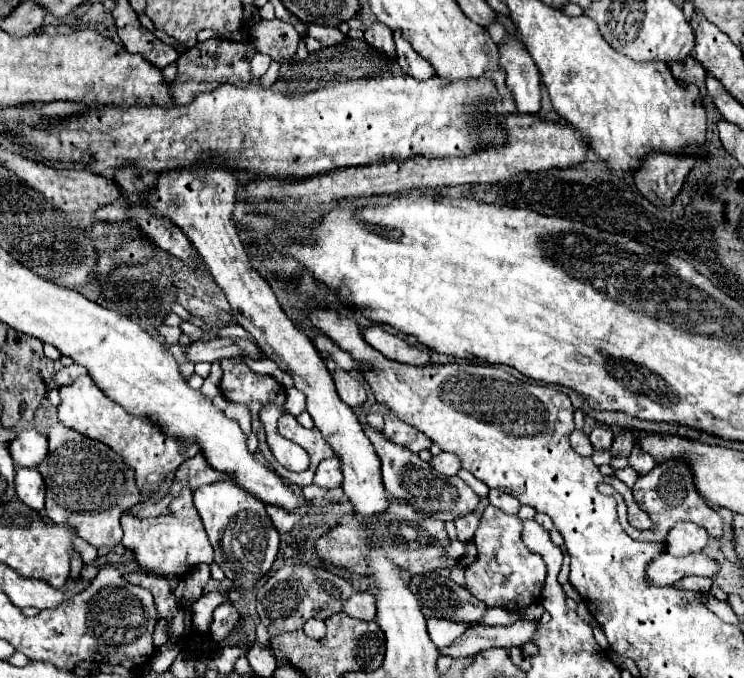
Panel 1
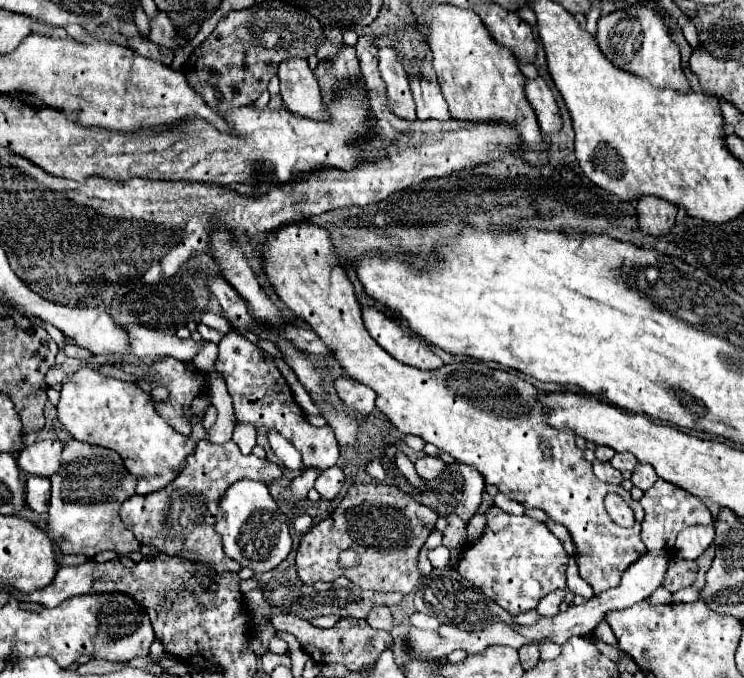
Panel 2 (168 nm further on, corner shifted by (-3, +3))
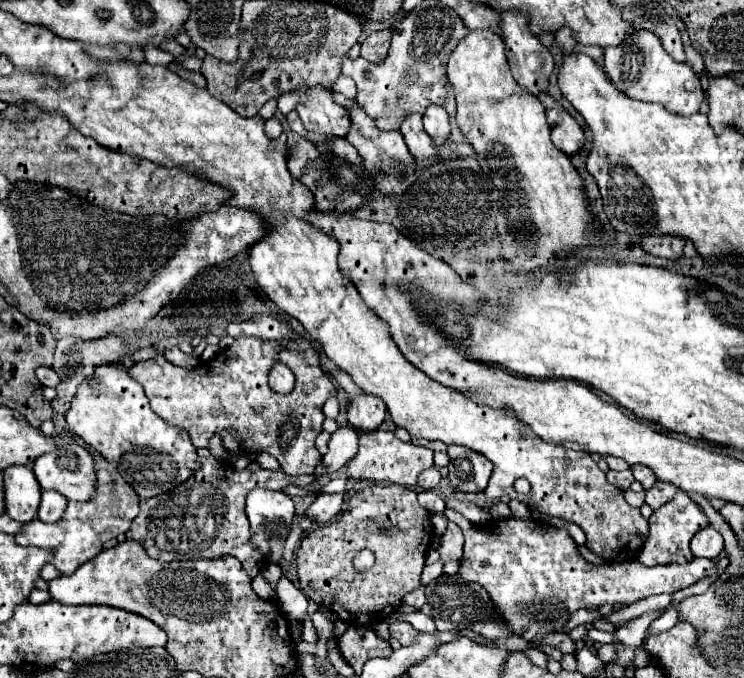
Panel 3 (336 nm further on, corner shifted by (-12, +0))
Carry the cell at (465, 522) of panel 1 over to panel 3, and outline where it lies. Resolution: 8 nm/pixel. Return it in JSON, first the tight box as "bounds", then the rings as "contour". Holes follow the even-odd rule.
{"bounds":[440,523,464,561],"contour":[[[448,523],[446,533],[440,539],[440,561],[458,561],[462,555],[462,545],[464,545],[464,535],[456,523]]]}

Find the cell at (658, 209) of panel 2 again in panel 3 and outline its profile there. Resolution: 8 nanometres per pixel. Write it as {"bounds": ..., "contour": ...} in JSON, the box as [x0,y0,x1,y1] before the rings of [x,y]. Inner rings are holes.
{"bounds":[642,235,684,259],"contour":[[[660,235],[660,237],[644,237],[642,239],[642,249],[650,255],[656,257],[666,257],[666,259],[680,259],[682,249],[684,249],[684,239],[680,237],[670,237],[670,235]]]}

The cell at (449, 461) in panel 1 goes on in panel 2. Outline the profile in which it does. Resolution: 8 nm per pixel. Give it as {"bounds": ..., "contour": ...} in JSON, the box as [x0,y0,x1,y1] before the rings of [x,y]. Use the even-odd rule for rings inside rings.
{"bounds":[415,456,447,480],"contour":[[[423,456],[415,462],[415,470],[423,480],[437,478],[445,468],[447,468],[447,464],[439,456]]]}

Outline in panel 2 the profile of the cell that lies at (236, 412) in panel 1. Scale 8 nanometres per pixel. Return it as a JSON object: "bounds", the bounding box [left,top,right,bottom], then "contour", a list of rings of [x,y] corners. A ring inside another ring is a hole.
{"bounds":[233,422,257,454],"contour":[[[237,422],[235,432],[233,432],[233,442],[239,446],[239,450],[243,454],[251,454],[253,446],[255,446],[255,438],[257,438],[257,430],[253,424]]]}

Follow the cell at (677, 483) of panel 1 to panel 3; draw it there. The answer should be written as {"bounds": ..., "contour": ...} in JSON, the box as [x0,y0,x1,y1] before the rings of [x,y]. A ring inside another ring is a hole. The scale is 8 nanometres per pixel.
{"bounds":[636,491,708,565],"contour":[[[678,491],[668,505],[660,507],[660,511],[652,513],[652,517],[648,519],[648,525],[650,525],[648,539],[644,541],[642,549],[636,555],[636,559],[640,563],[644,563],[644,565],[690,563],[694,559],[694,555],[690,551],[690,539],[700,529],[708,527],[708,519],[704,519],[704,513],[696,507],[696,503],[684,491]]]}

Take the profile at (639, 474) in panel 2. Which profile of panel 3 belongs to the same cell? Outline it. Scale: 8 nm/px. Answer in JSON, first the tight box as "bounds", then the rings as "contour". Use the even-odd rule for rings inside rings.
{"bounds":[646,481,676,511],"contour":[[[658,481],[650,491],[646,491],[646,503],[656,511],[664,503],[668,503],[674,495],[676,495],[676,487],[672,487],[670,483],[660,483]]]}

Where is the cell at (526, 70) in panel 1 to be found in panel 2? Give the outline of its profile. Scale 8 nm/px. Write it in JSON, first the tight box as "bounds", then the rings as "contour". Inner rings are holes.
{"bounds":[525,76,561,134],"contour":[[[541,76],[531,78],[525,82],[525,96],[529,100],[529,104],[533,106],[537,120],[539,120],[539,128],[543,134],[553,134],[561,128],[561,116],[559,116],[559,108],[555,104],[553,92],[549,90],[549,86],[545,84],[545,80]]]}

